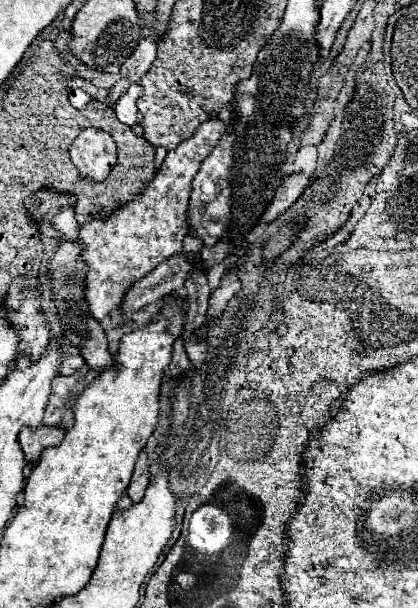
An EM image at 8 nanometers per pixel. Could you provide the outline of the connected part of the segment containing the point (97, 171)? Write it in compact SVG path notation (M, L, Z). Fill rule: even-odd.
M85 128L73 140L69 156L81 176L103 182L117 162L117 148L111 134L97 128Z

